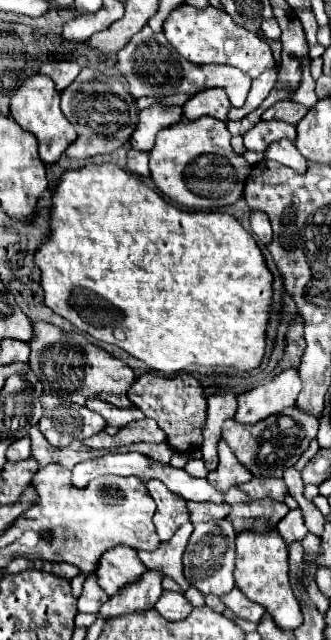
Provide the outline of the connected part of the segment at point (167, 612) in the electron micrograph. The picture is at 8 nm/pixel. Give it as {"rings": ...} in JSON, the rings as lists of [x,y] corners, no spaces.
{"rings":[[[163,590],[155,608],[165,620],[183,620],[193,610],[191,602],[181,592],[169,592],[169,590]]]}

